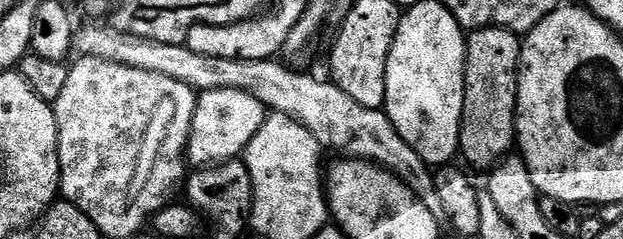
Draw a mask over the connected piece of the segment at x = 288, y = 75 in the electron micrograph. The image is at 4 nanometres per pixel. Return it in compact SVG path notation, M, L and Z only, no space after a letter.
M104 23L104 25L84 25L81 29L79 26L72 34L72 49L80 57L106 59L110 63L118 63L126 67L138 67L139 70L144 71L154 71L158 75L170 75L170 79L178 79L178 83L186 83L193 91L199 91L200 93L214 91L215 89L246 91L254 95L269 110L285 113L286 116L294 118L298 123L302 123L302 127L306 127L306 131L310 131L310 135L314 135L314 139L318 139L321 150L333 149L334 152L340 153L336 155L343 155L348 159L370 161L382 169L387 169L416 196L422 203L422 207L426 207L426 211L430 211L430 215L434 215L436 221L444 223L448 220L446 207L442 207L442 198L438 195L433 170L421 159L418 151L414 151L414 147L410 147L410 143L406 143L406 139L402 139L402 135L398 135L398 131L391 119L388 118L387 113L383 109L362 107L362 103L350 99L350 95L346 95L346 91L342 91L336 85L333 85L331 80L319 81L318 78L311 77L308 73L295 73L294 70L279 65L279 60L276 59L270 61L239 61L238 59L218 59L214 55L198 55L194 51L190 51L187 44L171 45L170 43L158 43L150 39L142 39L132 33L118 31L108 23Z

